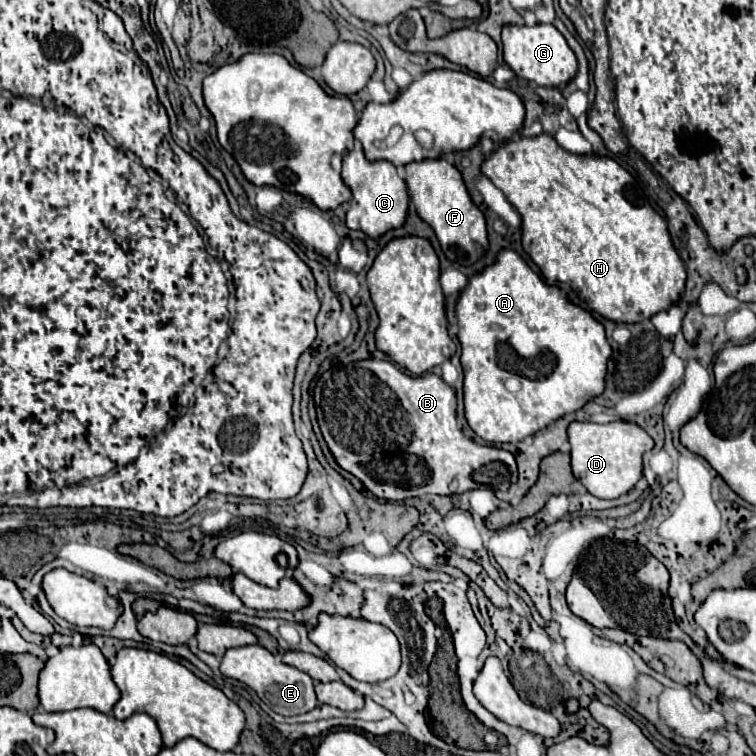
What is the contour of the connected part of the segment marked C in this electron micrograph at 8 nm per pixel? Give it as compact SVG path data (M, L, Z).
M355 143L355 149L343 159L343 181L351 189L353 197L347 211L347 227L363 231L371 239L379 239L389 229L399 229L405 223L409 209L409 193L405 181L399 177L395 165L389 161L367 161L361 149L361 143Z

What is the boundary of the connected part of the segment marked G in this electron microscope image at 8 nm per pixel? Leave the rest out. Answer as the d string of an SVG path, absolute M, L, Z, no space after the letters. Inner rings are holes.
M553 25L503 27L503 59L519 79L533 81L539 87L559 87L577 75L577 57L563 35Z

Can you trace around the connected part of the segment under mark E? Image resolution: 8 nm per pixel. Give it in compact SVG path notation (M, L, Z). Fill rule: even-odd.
M245 645L229 649L221 661L221 673L255 689L259 699L265 701L279 715L303 715L317 707L317 697L313 691L311 677L295 667L285 665L283 661L279 661L279 657L275 657L261 645Z

